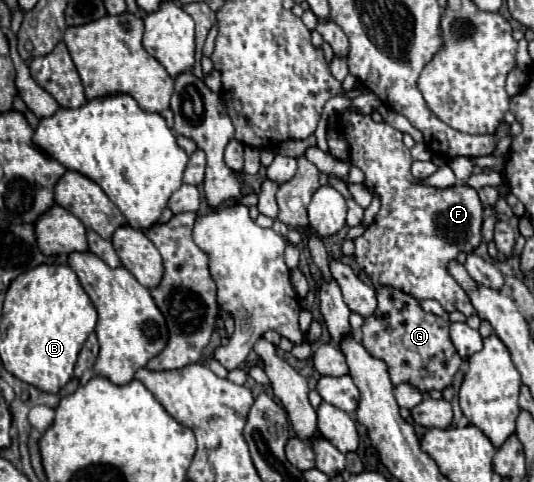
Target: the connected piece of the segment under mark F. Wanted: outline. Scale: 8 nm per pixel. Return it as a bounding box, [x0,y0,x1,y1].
[338,113,482,315]

